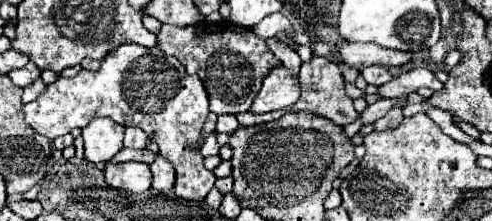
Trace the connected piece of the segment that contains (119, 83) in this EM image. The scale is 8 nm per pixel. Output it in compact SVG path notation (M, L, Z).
M134 43L120 45L102 61L98 71L82 69L72 79L58 77L38 99L24 105L28 125L50 141L74 127L86 127L94 117L110 117L124 127L140 127L150 141L158 143L160 155L174 165L174 193L188 201L204 201L216 181L216 175L204 167L200 149L192 147L204 135L208 113L208 95L198 75L188 75L176 57Z

